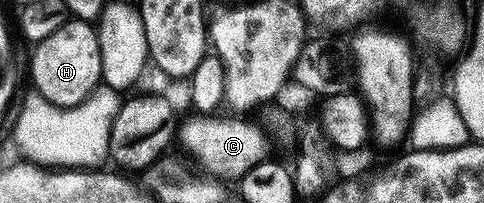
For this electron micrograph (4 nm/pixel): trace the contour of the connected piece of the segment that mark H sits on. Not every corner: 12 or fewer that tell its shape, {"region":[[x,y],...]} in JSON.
{"region":[[69,20],[34,43],[34,89],[76,106],[103,77],[90,21]]}

